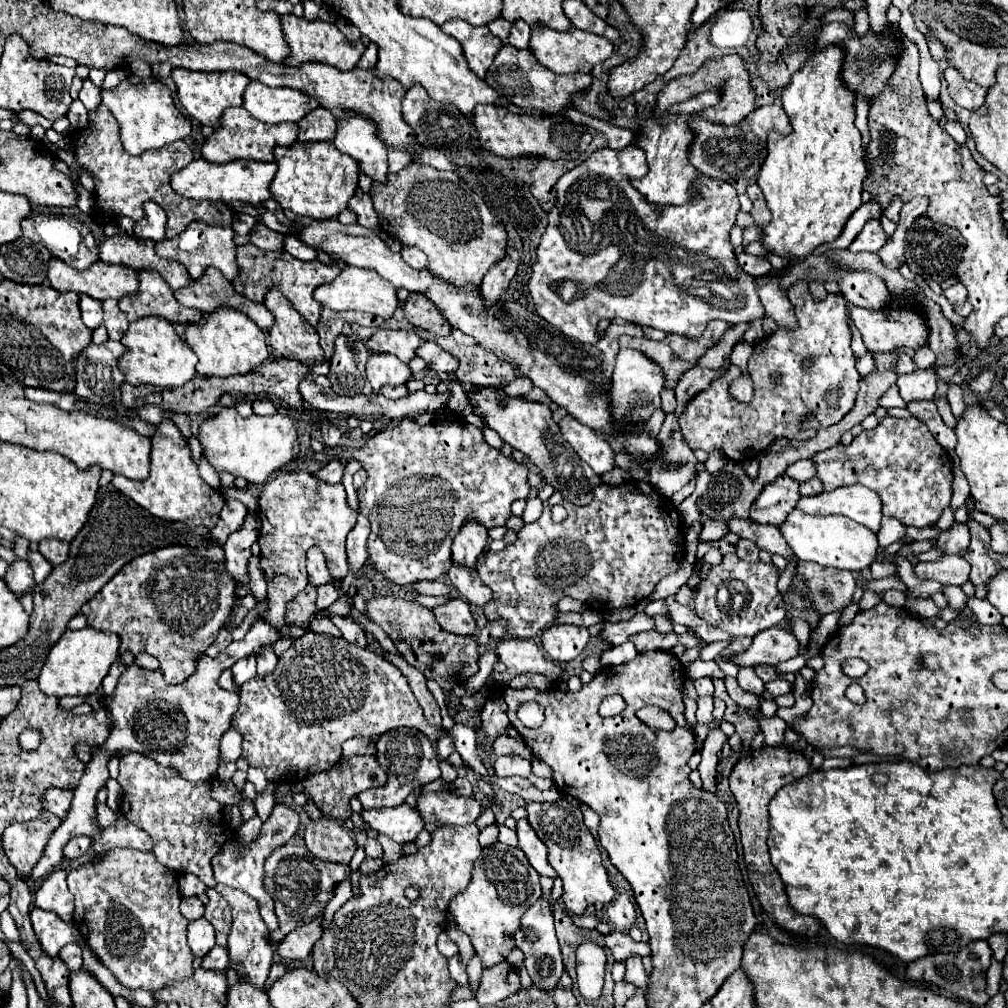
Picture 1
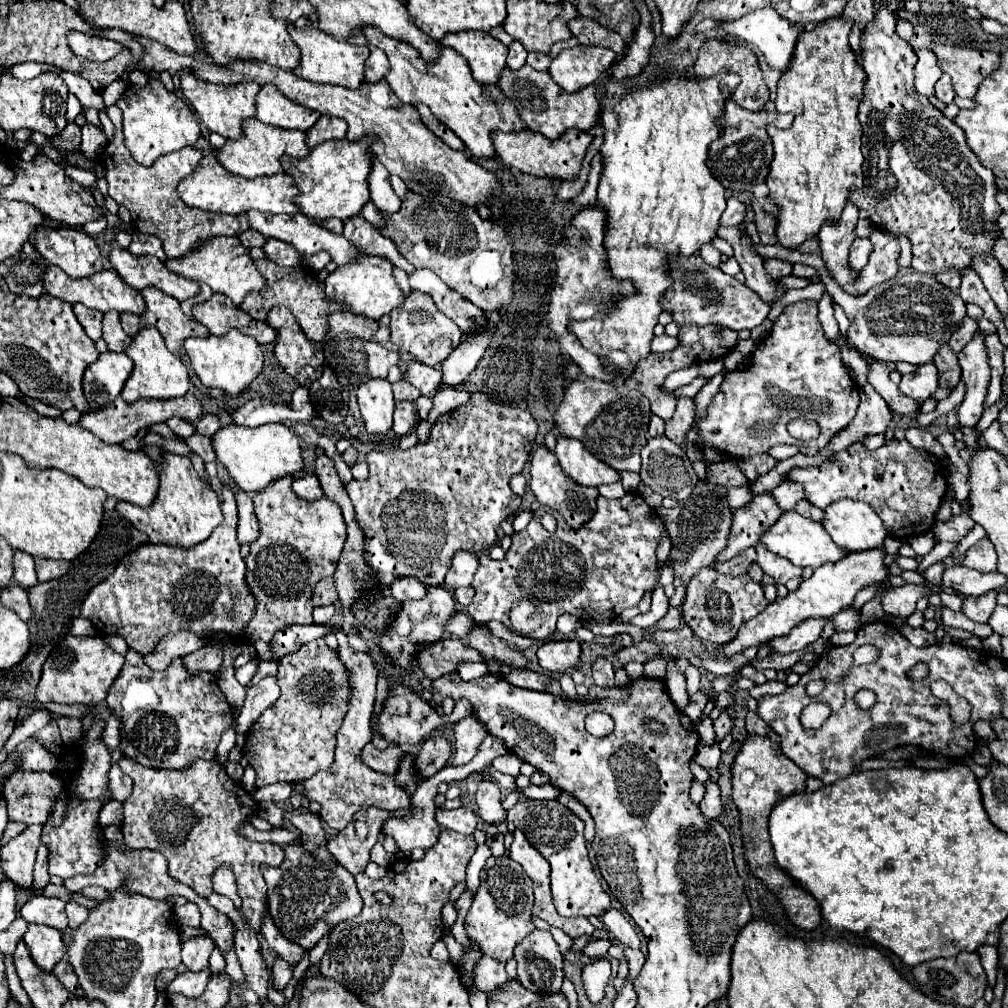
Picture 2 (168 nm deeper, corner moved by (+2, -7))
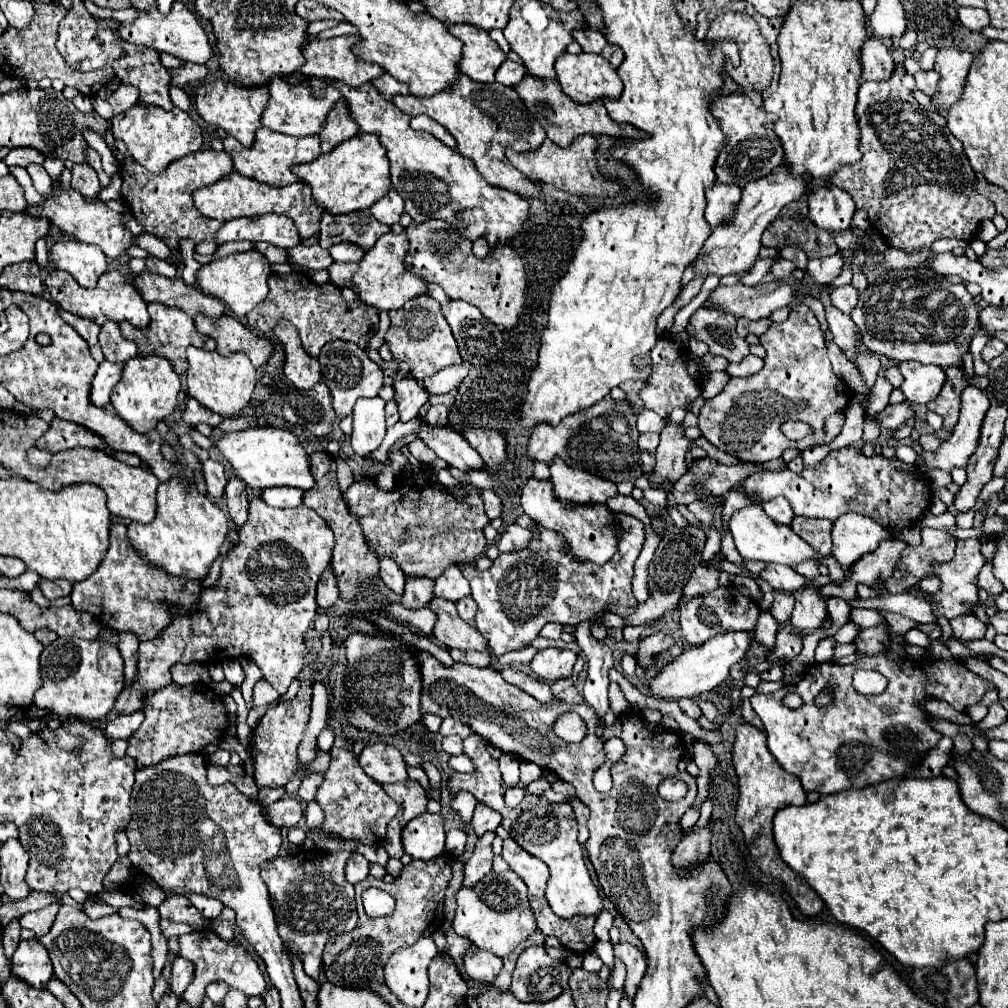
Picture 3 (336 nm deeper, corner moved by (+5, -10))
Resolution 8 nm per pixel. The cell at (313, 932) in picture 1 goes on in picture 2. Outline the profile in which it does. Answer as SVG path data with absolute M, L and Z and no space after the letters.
M279 956L275 958L271 972L273 972L273 984L275 984L277 990L283 990L283 988L287 986L287 982L293 978L293 968L291 968L291 964L289 964L287 960L281 960Z

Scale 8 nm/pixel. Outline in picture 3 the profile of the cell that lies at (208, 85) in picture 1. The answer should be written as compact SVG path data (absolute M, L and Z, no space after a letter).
M216 81L212 85L202 85L196 89L196 111L206 123L226 129L226 133L236 137L244 147L252 147L256 129L262 127L260 117L268 99L268 87L240 87L234 83Z

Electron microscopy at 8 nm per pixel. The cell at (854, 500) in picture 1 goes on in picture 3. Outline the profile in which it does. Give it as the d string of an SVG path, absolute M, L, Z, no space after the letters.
M844 513L834 521L832 529L832 555L842 567L852 567L858 559L872 553L882 539L890 533L880 523L864 515Z

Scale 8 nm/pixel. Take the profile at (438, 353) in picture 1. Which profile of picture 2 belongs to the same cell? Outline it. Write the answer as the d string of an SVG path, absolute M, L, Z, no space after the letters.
M417 360L409 364L403 378L409 380L413 386L417 386L423 396L435 396L435 392L441 388L441 372L435 368L427 368L427 364Z

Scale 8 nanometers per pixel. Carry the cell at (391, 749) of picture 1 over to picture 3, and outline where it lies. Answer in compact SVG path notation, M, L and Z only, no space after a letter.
M354 853L352 859L348 861L348 867L346 867L346 879L348 879L352 885L364 881L364 879L368 877L368 865L370 865L370 863L368 863L362 855Z

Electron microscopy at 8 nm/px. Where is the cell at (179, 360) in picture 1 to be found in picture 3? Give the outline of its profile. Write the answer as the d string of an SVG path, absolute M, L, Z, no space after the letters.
M134 357L124 365L120 383L112 391L112 405L116 413L138 433L156 429L176 409L176 397L180 393L180 377L174 373L172 363L162 357Z

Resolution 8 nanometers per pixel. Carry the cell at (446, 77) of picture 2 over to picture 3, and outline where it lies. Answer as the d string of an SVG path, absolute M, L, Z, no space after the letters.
M460 75L458 83L454 83L454 87L450 87L448 91L442 91L440 95L428 99L416 99L414 95L398 95L394 99L394 105L410 117L424 113L444 125L458 141L458 153L472 159L476 169L490 185L512 191L524 199L544 199L542 189L528 177L522 177L522 173L514 169L504 155L506 149L514 149L518 153L534 151L546 139L544 127L536 123L536 117L528 111L528 107L512 87L500 85L496 81L478 83L468 79L468 75Z

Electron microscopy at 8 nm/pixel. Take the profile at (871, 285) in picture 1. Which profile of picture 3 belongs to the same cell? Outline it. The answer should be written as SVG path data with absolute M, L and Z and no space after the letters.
M816 187L808 193L808 215L816 227L834 231L850 229L850 221L856 207L850 195L840 187Z

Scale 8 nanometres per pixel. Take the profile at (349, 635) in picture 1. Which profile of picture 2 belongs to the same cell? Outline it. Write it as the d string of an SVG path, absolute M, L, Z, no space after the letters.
M341 630L335 632L339 640L339 658L343 660L345 668L351 672L351 704L349 712L343 720L343 726L337 732L337 748L335 748L335 762L331 764L329 770L325 770L319 776L313 776L303 782L303 792L309 800L315 800L321 806L321 820L329 824L335 832L341 832L353 818L353 814L359 808L365 806L377 806L385 810L403 810L411 804L409 796L395 784L393 776L379 774L371 770L367 764L359 760L359 748L363 748L367 742L371 742L371 714L373 714L373 704L375 704L375 680L377 680L377 670L373 666L373 660L369 658L367 652L355 652L349 642L347 634Z

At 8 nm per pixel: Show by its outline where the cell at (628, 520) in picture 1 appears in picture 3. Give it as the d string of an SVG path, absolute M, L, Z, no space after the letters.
M616 513L616 519L622 527L618 553L602 567L588 561L574 561L564 551L564 539L544 527L538 527L528 549L512 555L498 555L488 571L478 571L474 565L462 567L462 575L472 587L472 599L478 605L474 619L476 629L486 637L494 655L526 649L548 621L576 625L580 619L596 619L606 605L636 607L630 581L634 575L634 561L644 543L644 525L622 513Z

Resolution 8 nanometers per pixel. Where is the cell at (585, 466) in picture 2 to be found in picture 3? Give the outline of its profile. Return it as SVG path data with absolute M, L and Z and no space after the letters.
M560 459L550 467L550 483L554 497L564 505L606 503L618 495L614 483L596 479L596 475L588 475L586 471L572 471L572 467L564 467Z

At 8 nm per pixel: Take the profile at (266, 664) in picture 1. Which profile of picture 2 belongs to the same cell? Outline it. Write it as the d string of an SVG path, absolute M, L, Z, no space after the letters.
M265 676L259 684L247 688L245 704L235 720L235 732L247 734L251 722L259 714L263 714L263 710L267 710L271 704L275 704L277 698L279 698L279 686L277 686L277 680L273 676Z

